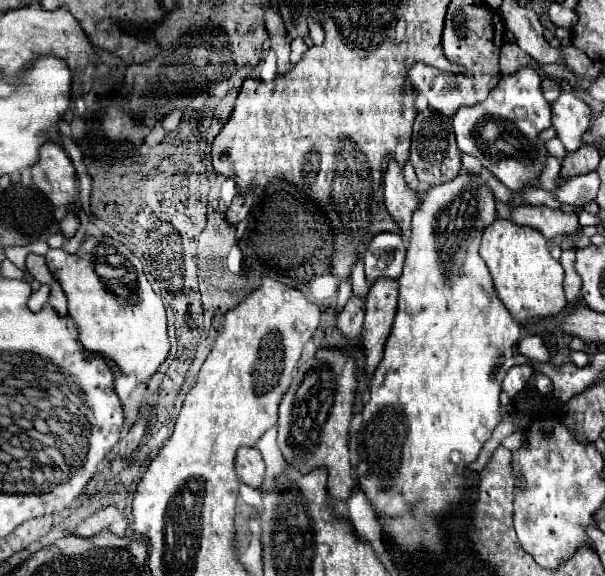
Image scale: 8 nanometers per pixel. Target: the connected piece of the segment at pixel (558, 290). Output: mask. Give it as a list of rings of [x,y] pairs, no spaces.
[[[496,219],[482,233],[480,257],[486,261],[498,299],[506,305],[514,321],[526,327],[530,321],[562,315],[566,309],[566,297],[562,289],[564,271],[562,265],[550,255],[550,247],[538,231],[520,227],[506,219]]]

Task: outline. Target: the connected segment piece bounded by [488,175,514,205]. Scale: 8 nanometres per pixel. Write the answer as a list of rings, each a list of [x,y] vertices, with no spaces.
[[[488,175],[488,185],[490,185],[490,189],[494,191],[494,195],[496,195],[498,201],[502,201],[502,203],[506,203],[506,205],[512,205],[512,201],[514,201],[512,193],[510,193],[500,181],[496,181],[492,175]]]

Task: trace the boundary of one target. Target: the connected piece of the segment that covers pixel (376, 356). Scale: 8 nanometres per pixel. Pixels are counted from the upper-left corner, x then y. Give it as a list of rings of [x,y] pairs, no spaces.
[[[378,279],[366,295],[362,345],[366,353],[366,375],[372,377],[384,355],[384,343],[390,335],[398,299],[398,281]]]

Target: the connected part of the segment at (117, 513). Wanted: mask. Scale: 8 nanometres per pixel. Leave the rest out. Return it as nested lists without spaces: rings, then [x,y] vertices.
[[[104,507],[104,509],[100,509],[100,511],[96,511],[94,515],[90,515],[84,523],[80,523],[80,525],[76,527],[74,535],[88,539],[88,537],[94,537],[94,535],[98,535],[100,531],[108,529],[110,533],[114,533],[114,535],[118,535],[118,537],[124,537],[126,527],[128,527],[126,515],[124,515],[120,509],[116,509],[116,507]]]

